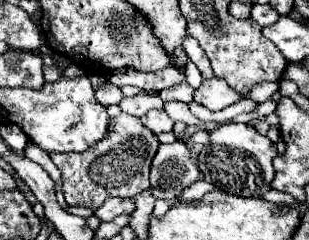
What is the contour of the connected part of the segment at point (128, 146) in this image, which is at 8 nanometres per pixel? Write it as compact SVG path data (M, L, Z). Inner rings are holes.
M121 113L109 121L105 137L83 153L53 153L51 159L61 171L63 195L67 205L99 209L111 197L135 197L149 189L149 167L157 153L159 141L139 117Z

